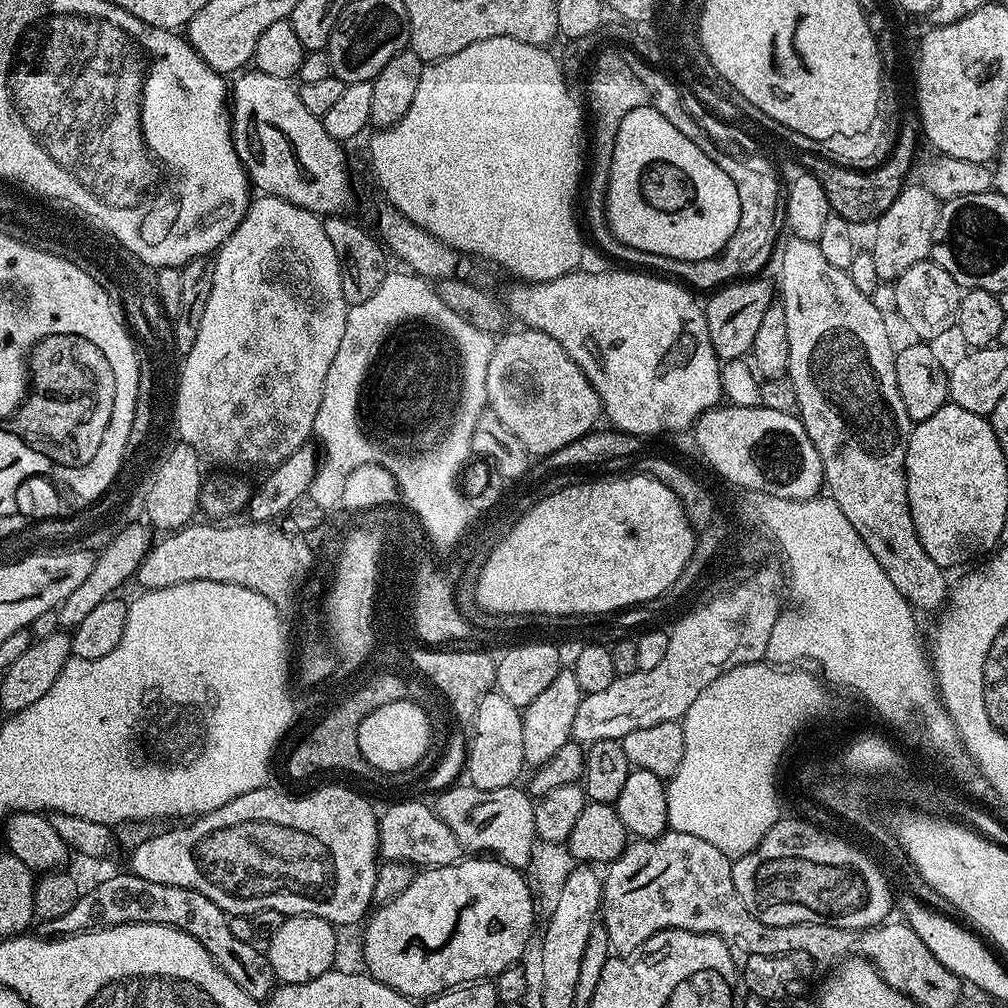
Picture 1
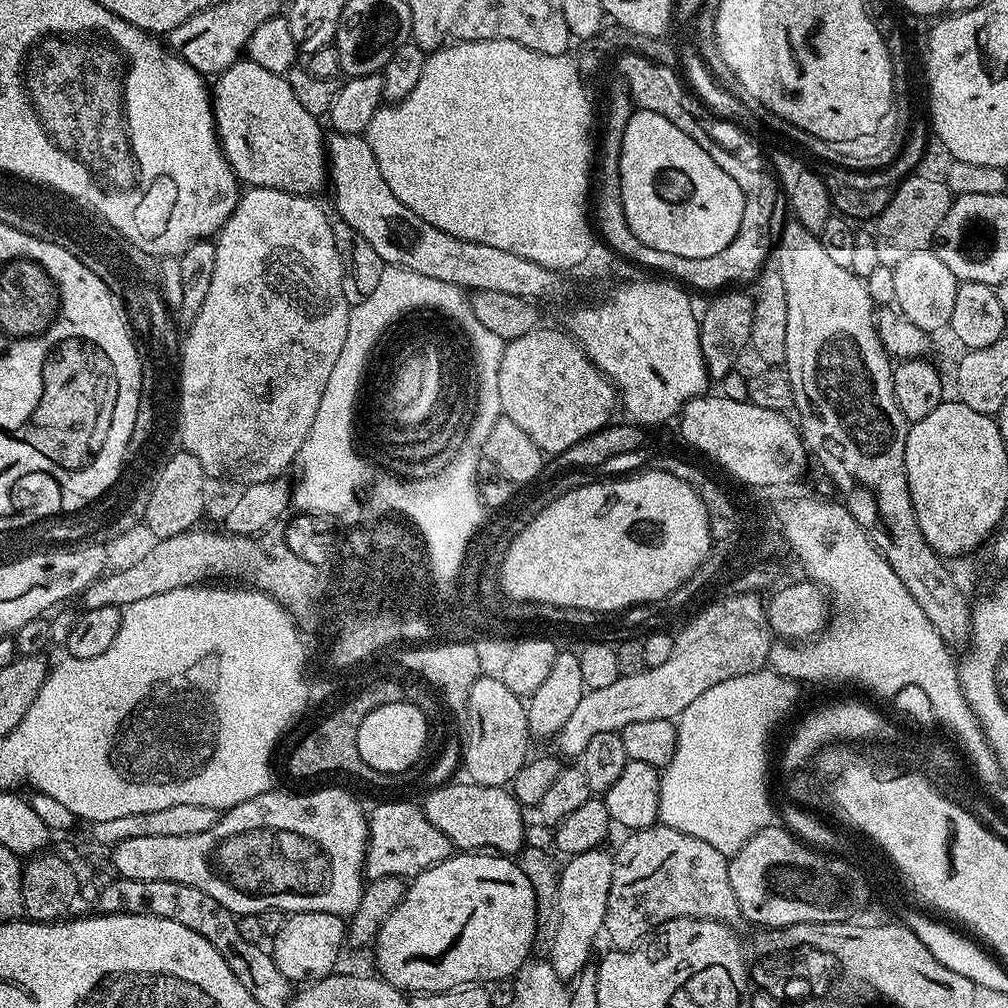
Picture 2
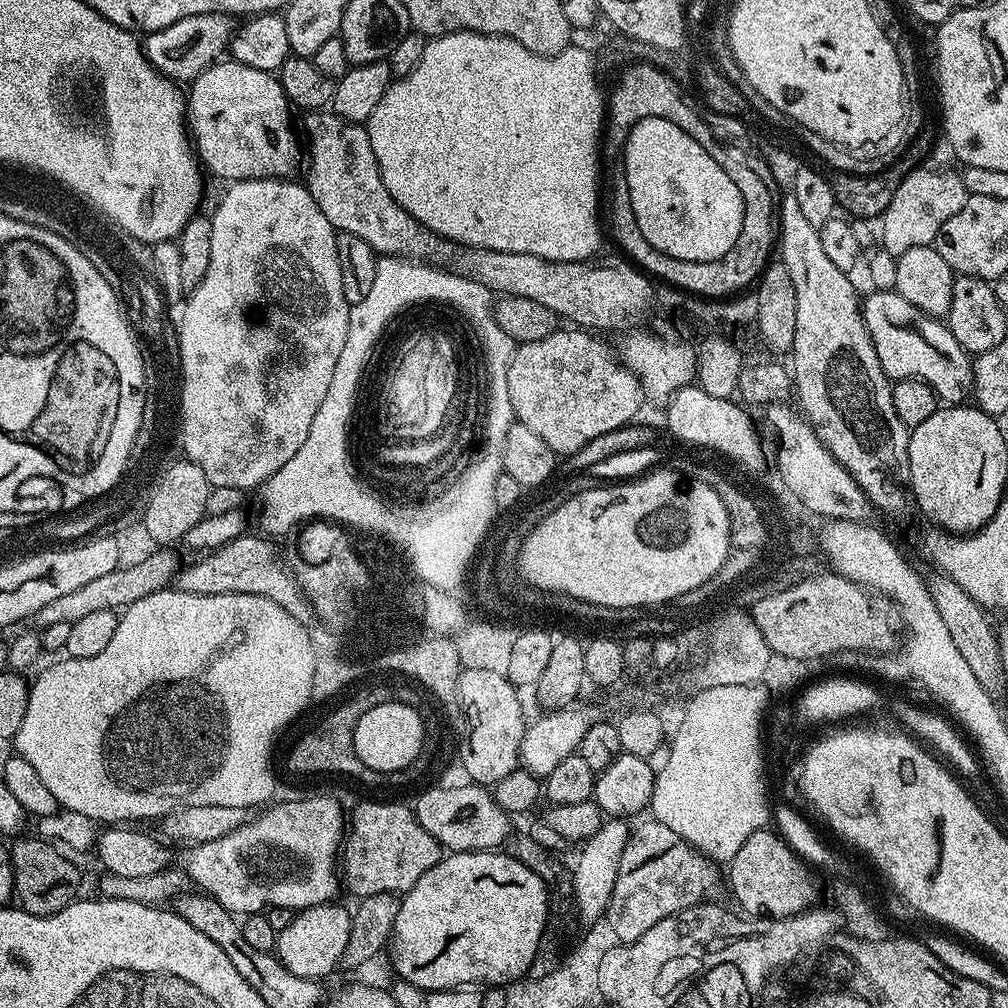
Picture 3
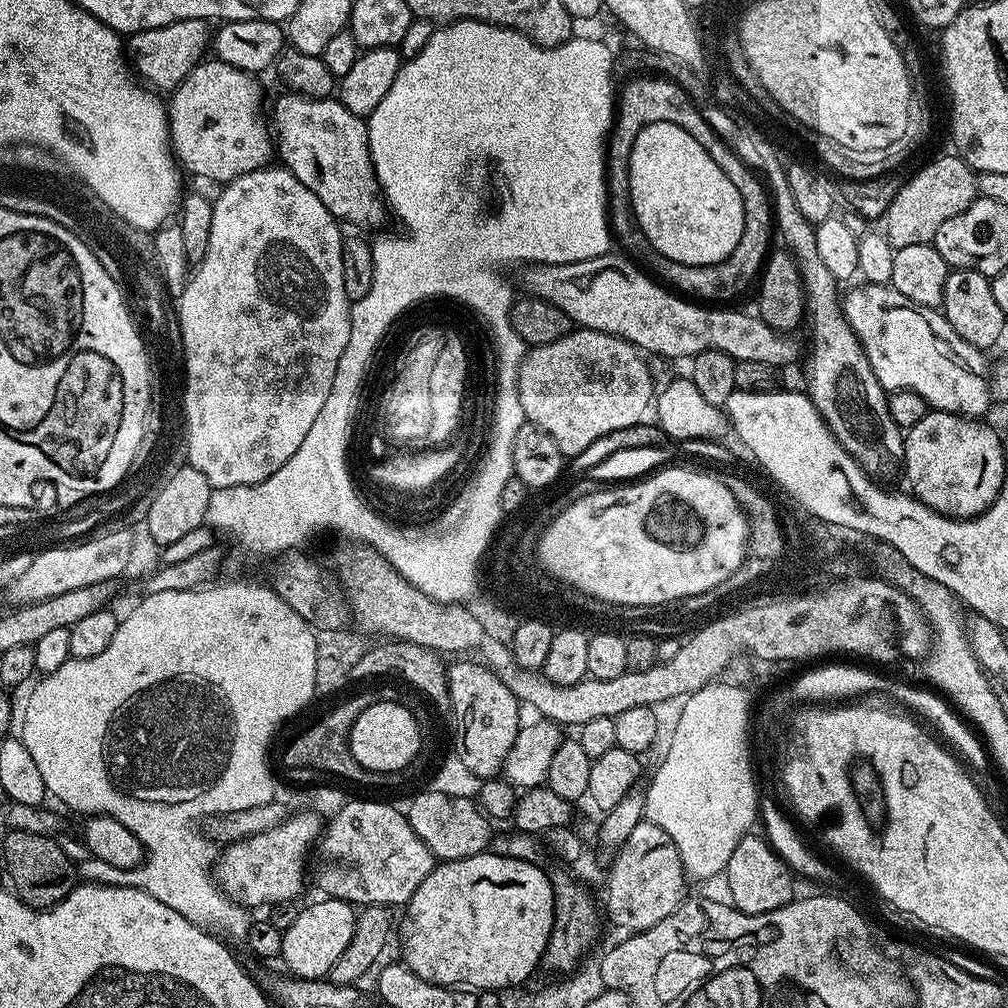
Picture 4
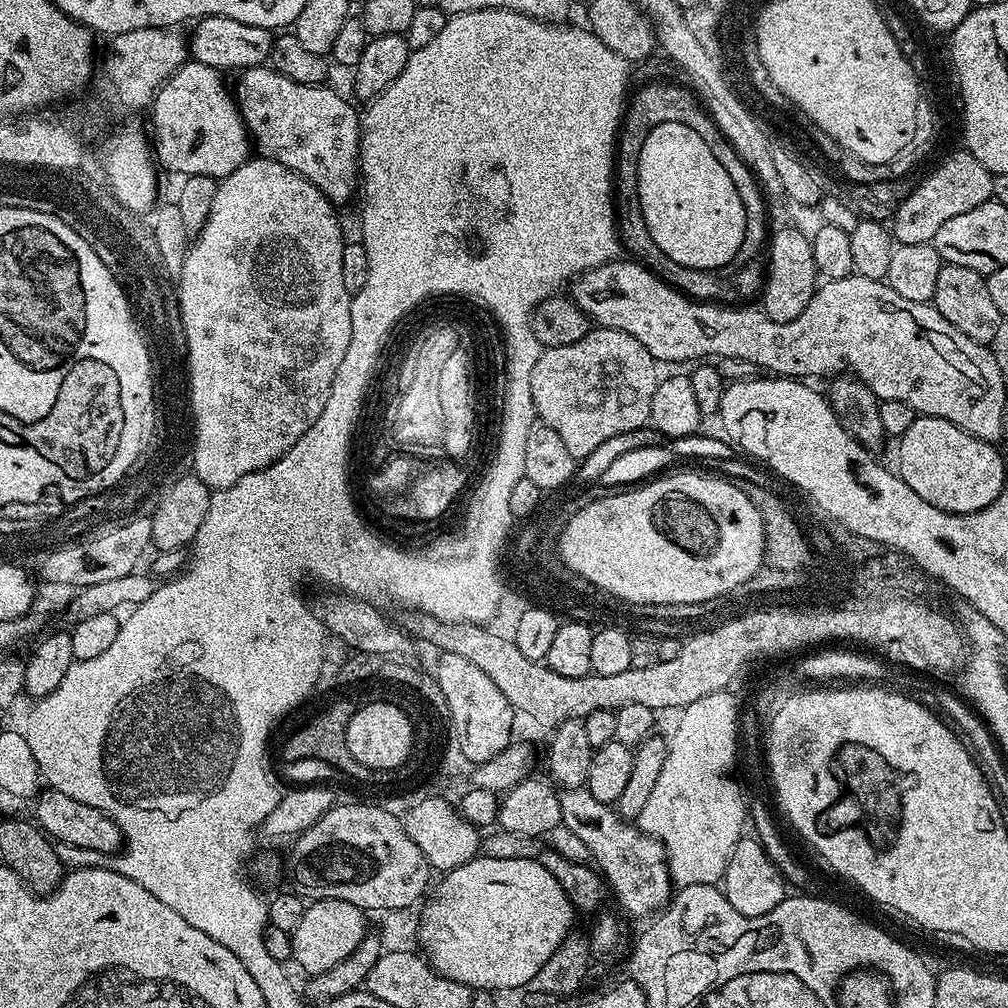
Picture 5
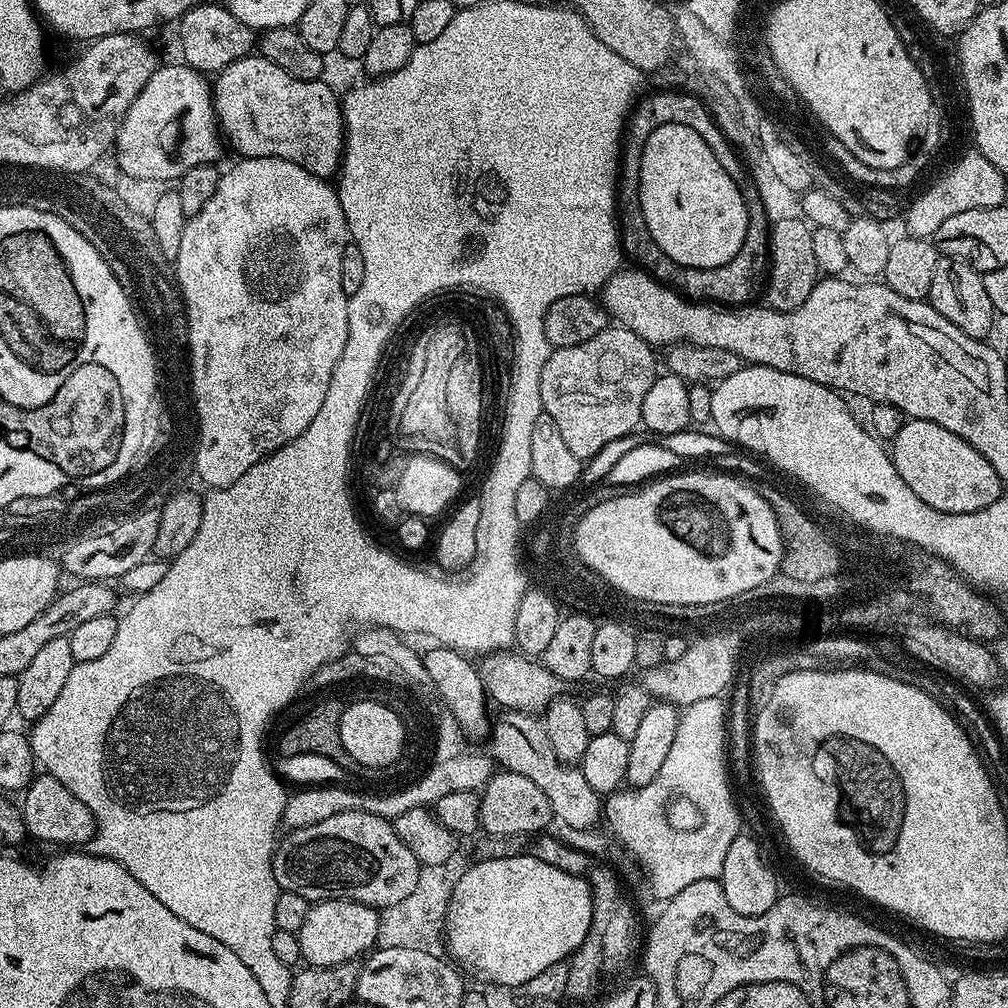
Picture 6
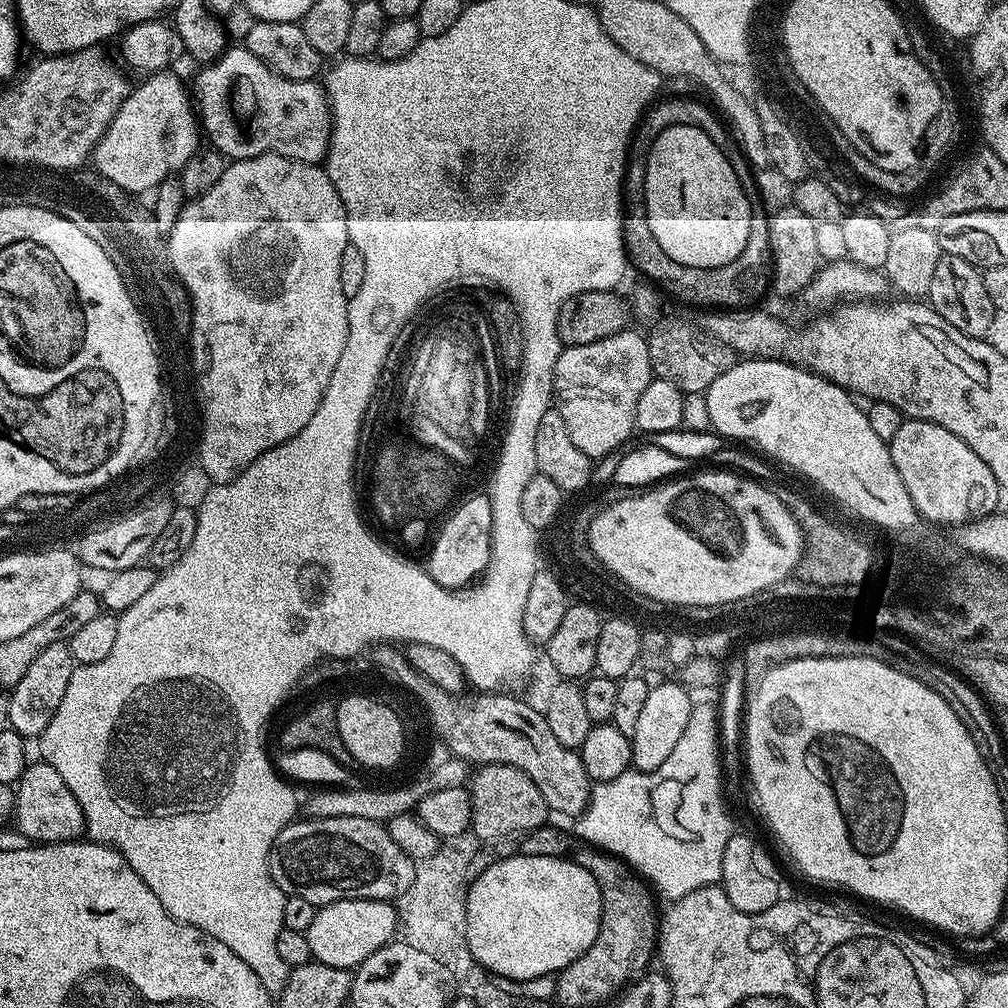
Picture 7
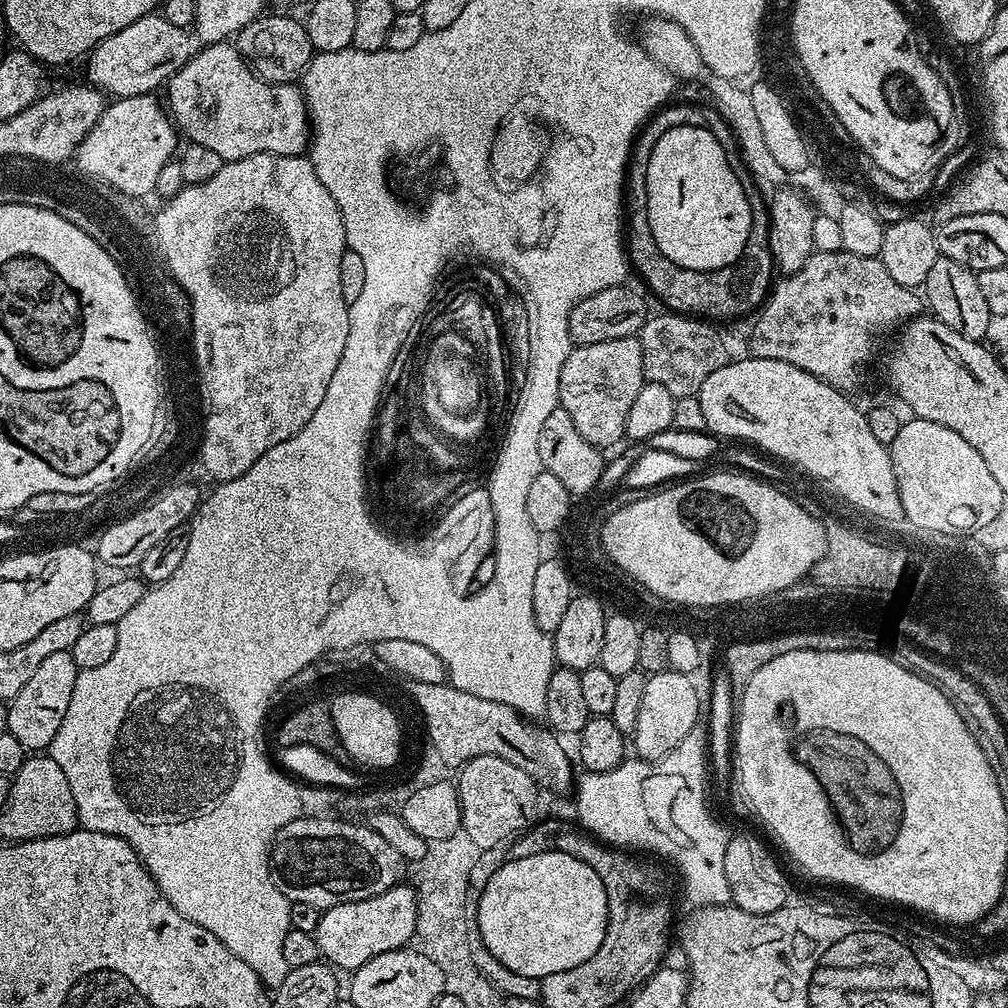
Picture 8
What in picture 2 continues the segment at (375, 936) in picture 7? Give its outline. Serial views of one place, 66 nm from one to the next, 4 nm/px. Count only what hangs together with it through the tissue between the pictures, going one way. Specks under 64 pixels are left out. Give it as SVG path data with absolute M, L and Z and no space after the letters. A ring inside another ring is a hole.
M294 912L285 919L282 930L271 937L270 951L278 970L282 970L293 985L307 986L335 973L335 963L345 944L345 917L321 912Z

